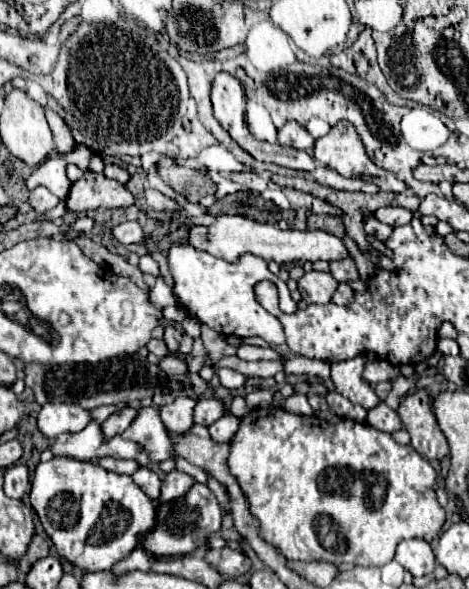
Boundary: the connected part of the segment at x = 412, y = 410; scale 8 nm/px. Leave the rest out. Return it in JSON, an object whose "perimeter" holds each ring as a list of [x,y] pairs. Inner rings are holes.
{"perimeter":[[[419,390],[409,394],[401,404],[397,414],[401,416],[403,426],[411,434],[411,446],[425,456],[427,460],[443,460],[449,454],[449,444],[441,432],[435,412],[433,412],[433,394]]]}

